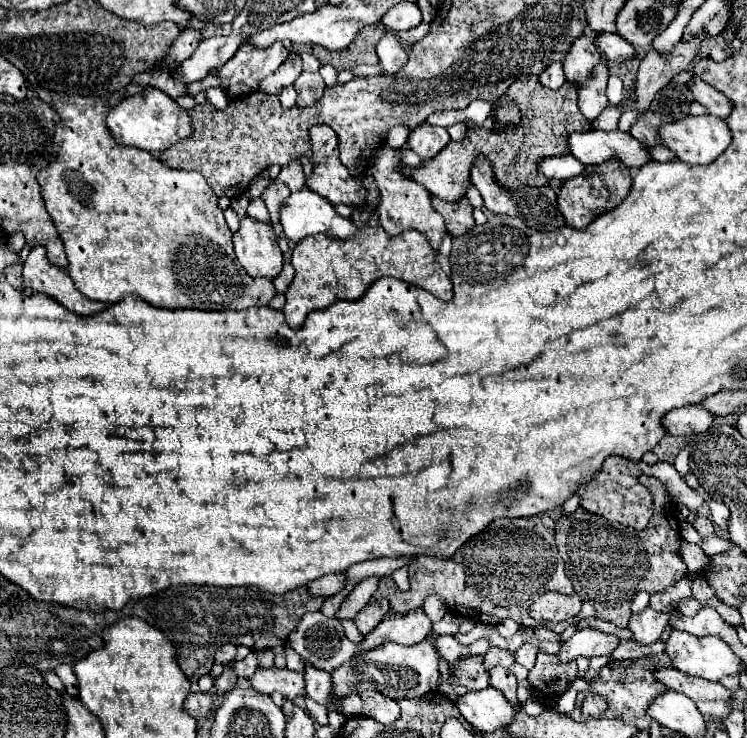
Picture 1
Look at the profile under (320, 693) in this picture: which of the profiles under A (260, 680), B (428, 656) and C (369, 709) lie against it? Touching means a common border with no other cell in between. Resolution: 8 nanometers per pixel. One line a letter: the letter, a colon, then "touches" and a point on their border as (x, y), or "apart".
A: touches (304, 683)
B: touches (332, 689)
C: apart

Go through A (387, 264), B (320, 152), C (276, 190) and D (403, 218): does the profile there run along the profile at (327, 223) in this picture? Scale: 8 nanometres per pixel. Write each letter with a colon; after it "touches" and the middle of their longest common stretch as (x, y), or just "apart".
A: touches (329, 235)
B: touches (321, 195)
C: touches (281, 205)
D: apart

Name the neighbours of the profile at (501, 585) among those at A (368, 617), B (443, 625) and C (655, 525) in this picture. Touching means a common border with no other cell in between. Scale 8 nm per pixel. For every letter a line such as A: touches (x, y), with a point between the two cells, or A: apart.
A: touches (388, 602)
B: touches (456, 613)
C: touches (565, 570)

